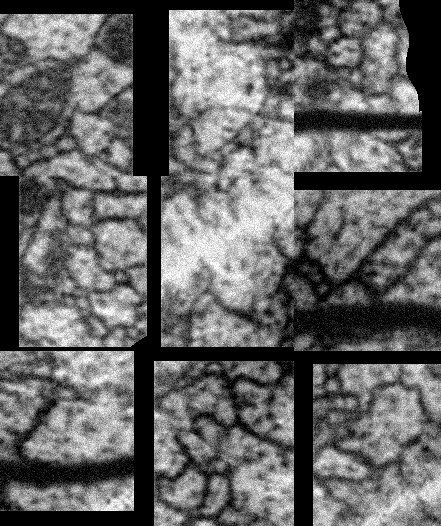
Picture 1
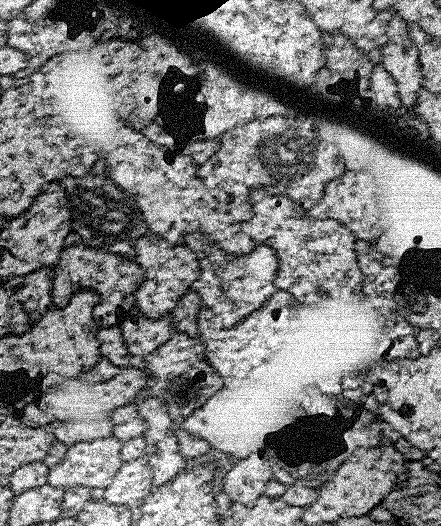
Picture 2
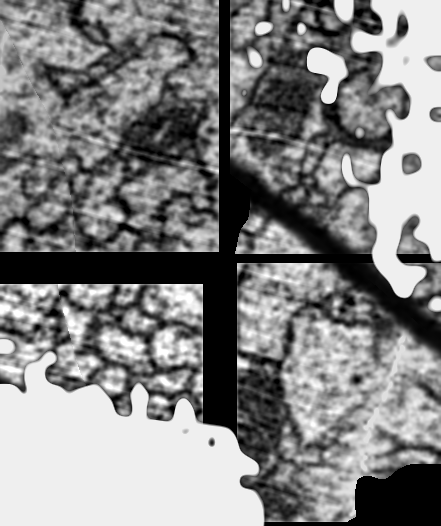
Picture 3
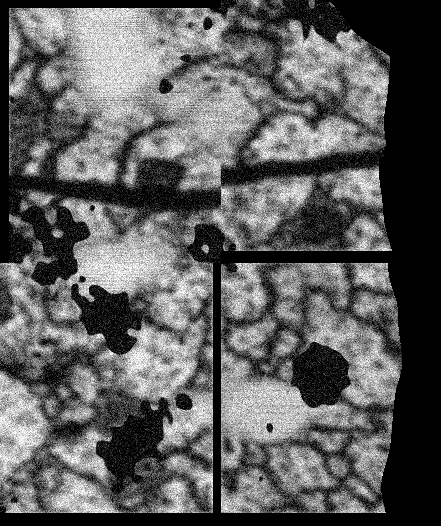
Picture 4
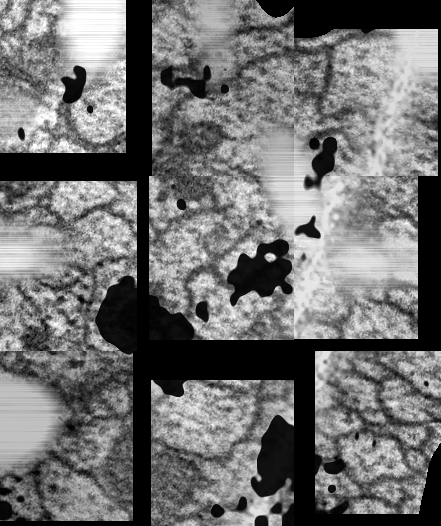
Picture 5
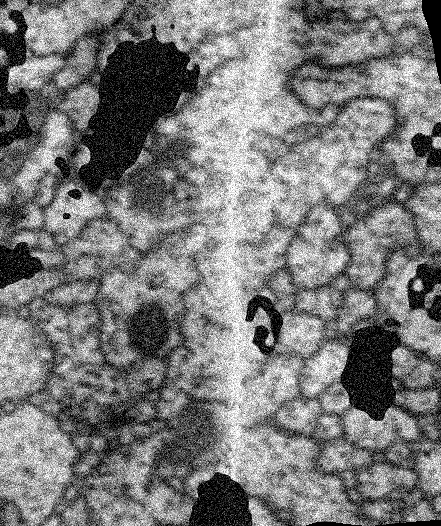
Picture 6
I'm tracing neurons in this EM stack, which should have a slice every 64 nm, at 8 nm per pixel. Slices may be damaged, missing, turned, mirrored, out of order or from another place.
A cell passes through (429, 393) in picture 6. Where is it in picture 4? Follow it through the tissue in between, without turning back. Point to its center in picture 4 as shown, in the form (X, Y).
(333, 441)

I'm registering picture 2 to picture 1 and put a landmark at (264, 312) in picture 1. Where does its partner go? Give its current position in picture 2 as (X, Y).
(227, 326)

